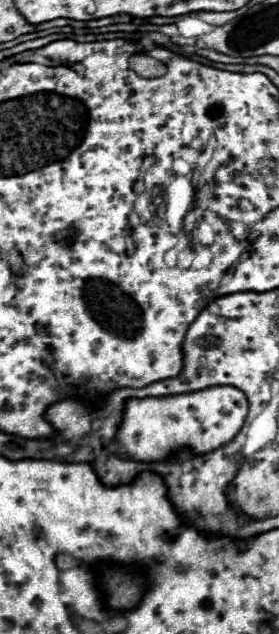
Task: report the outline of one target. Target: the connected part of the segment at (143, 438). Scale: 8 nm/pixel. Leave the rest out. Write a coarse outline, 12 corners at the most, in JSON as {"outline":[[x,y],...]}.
{"outline":[[236,387],[128,399],[114,437],[124,459],[210,453],[248,413]]}

